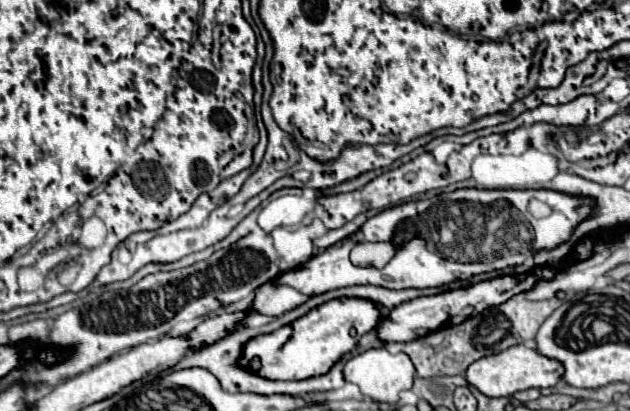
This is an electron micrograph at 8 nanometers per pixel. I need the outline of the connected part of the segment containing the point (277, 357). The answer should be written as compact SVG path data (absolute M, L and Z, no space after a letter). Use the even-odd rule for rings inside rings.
M356 297L334 299L314 307L304 317L292 321L290 325L274 333L252 337L242 351L240 365L244 365L244 369L264 379L280 379L280 381L324 375L344 353L348 353L358 343L362 335L372 331L378 323L380 323L380 311L372 301ZM252 359L260 359L260 367L246 367Z

